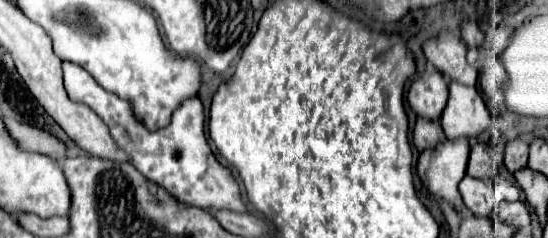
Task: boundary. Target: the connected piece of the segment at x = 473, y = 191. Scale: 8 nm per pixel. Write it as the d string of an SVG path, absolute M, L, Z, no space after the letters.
M465 176L459 184L459 192L463 198L465 208L473 214L473 216L489 216L491 210L491 190L485 186L483 180L473 178L473 176Z

